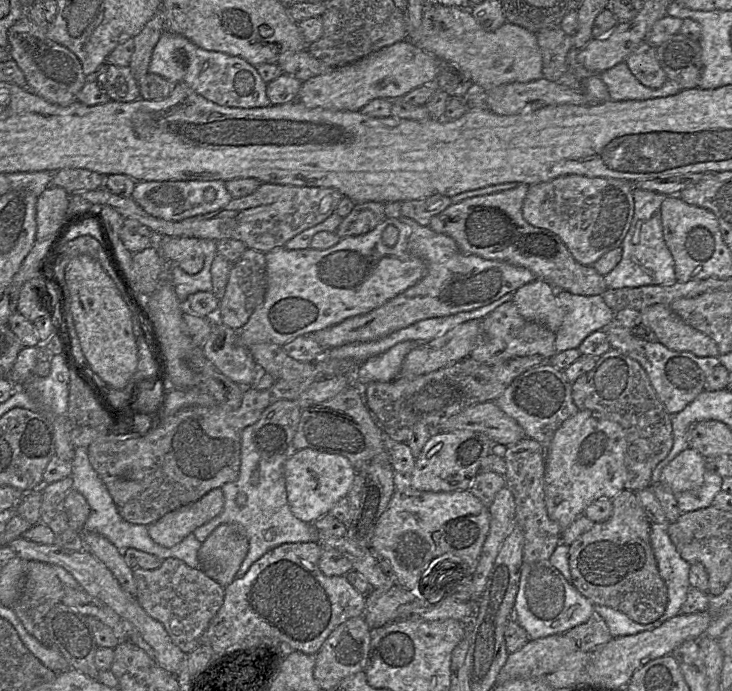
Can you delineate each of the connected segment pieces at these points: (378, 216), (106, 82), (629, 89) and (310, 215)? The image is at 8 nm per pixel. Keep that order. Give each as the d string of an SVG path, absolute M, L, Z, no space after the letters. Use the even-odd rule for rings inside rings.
M374 201L357 203L353 210L343 218L335 233L341 239L363 235L385 219L385 203Z
M105 62L94 74L87 76L87 80L96 81L112 101L132 102L140 97L138 83L129 66Z
M620 62L614 67L598 74L605 83L609 99L612 101L647 100L674 95L680 91L678 85L670 80L657 89L642 85L631 73L626 62Z
M261 183L250 195L233 198L224 207L207 214L182 221L164 221L146 213L134 200L121 198L102 187L97 190L77 193L94 207L110 206L124 219L136 220L153 233L170 237L190 237L219 241L236 239L247 248L267 253L283 247L297 234L325 221L333 214L344 198L338 190L319 187L295 187Z

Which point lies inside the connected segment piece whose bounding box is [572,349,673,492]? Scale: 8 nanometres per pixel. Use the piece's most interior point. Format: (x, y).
(618, 387)

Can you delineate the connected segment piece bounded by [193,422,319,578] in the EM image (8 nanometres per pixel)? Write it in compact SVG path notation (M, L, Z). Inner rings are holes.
M257 422L242 431L240 472L236 481L226 483L221 487L224 495L223 510L193 532L197 540L203 543L212 531L221 524L237 523L244 527L249 539L249 549L236 573L236 578L242 577L255 561L281 544L319 541L319 532L314 524L306 523L295 517L288 504L284 464L287 458L295 452L294 448L290 447L284 454L263 456L254 443L256 425ZM254 471L259 472L257 485L250 483L250 477ZM239 493L247 495L247 503L244 506L238 506L236 503L236 497Z

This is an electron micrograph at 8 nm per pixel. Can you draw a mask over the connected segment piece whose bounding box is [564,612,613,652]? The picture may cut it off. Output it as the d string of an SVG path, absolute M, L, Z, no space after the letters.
M596 612L586 622L564 634L575 642L578 649L585 652L592 652L613 638L606 622Z

